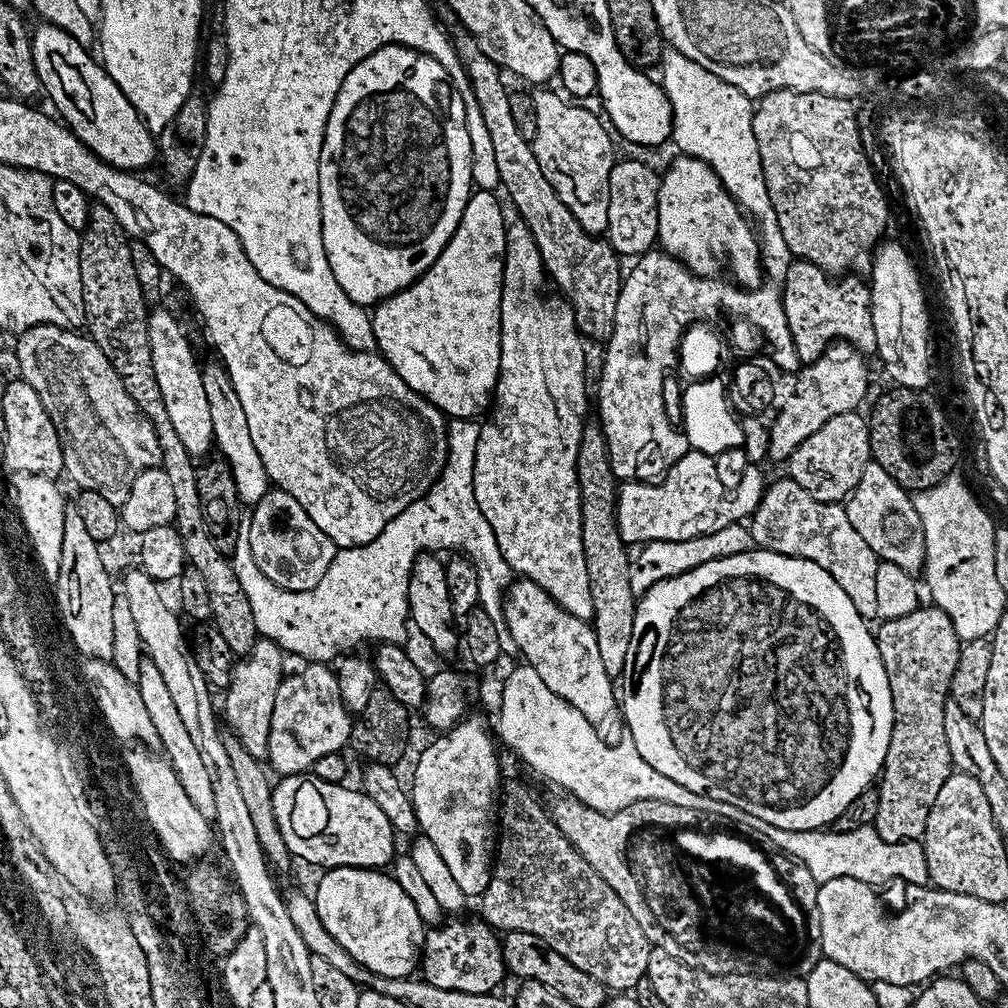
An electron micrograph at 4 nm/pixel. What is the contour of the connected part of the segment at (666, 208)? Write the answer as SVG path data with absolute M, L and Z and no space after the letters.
M683 154L677 157L668 169L663 169L660 178L659 247L701 278L712 278L719 273L716 271L725 252L736 275L735 283L745 290L759 289L762 284L762 244L757 233L748 229L749 221L740 204L706 162Z

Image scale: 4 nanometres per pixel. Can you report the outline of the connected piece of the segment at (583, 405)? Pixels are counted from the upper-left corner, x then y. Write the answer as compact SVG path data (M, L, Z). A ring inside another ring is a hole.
M523 222L509 223L504 233L504 289L500 299L500 377L496 383L494 403L490 408L488 421L480 424L480 437L474 454L474 498L498 538L498 546L517 577L534 582L574 618L591 621L594 615L594 598L590 592L590 574L586 574L586 554L582 546L582 510L580 509L580 482L576 463L584 433L588 412L588 368L584 365L584 344L582 333L576 326L576 315L571 304L559 295L547 296L543 292L546 269L542 254L534 240L534 234Z

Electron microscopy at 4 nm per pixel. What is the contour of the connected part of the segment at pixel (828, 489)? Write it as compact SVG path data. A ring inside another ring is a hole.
M855 411L830 418L822 430L814 430L814 434L810 434L786 461L790 479L822 502L835 504L851 496L862 478L862 470L872 460L868 422L860 415Z

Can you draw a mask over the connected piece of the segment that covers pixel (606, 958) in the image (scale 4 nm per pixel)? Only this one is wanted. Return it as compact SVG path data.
M512 780L509 784L507 781L502 788L502 799L498 804L498 851L494 856L492 881L479 904L479 915L485 923L505 933L538 934L538 938L554 946L558 954L574 962L578 970L590 974L590 978L609 990L632 990L643 976L649 975L654 945L648 940L641 921L634 918L626 902L622 902L606 878L602 878L602 874L598 874L579 849L568 841L552 820L549 809L545 805L543 808L520 780Z

